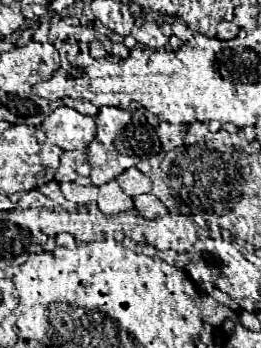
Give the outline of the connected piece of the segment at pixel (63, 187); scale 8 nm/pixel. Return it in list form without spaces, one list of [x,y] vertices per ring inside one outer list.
[[[58,183],[60,185],[60,191],[62,195],[74,203],[74,205],[86,205],[90,203],[90,197],[88,197],[88,189],[86,187],[80,187],[76,183]]]

